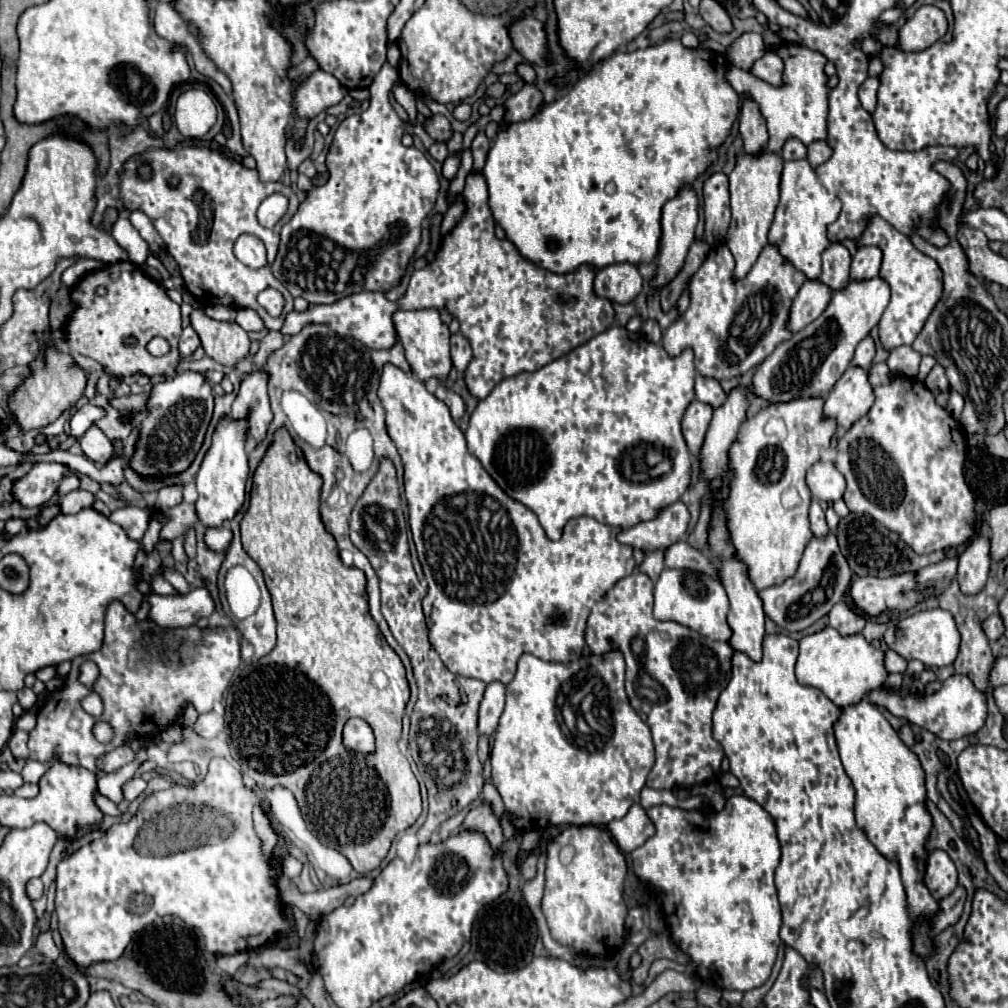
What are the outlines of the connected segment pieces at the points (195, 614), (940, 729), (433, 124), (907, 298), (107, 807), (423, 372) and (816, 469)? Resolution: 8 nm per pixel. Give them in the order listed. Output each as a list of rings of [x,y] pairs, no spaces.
[[[142,585],[140,589],[142,589],[142,593],[148,597],[148,601],[150,601],[148,619],[154,621],[160,629],[190,627],[190,625],[196,625],[196,621],[198,621],[200,617],[210,617],[210,615],[214,613],[214,601],[212,601],[212,597],[210,597],[210,593],[208,593],[206,589],[190,589],[190,593],[178,595],[176,599],[156,595],[156,593],[150,589],[150,585]]]
[[[954,675],[946,679],[942,689],[936,691],[934,695],[908,695],[902,699],[898,693],[892,693],[888,689],[876,689],[866,699],[874,705],[886,707],[896,717],[902,717],[918,727],[936,733],[940,739],[946,741],[976,733],[986,721],[986,697],[982,697],[982,693],[974,689],[974,683],[962,675]]]
[[[434,115],[432,119],[426,119],[424,123],[428,135],[434,139],[434,141],[442,141],[442,143],[448,143],[450,137],[452,137],[452,127],[450,127],[450,121],[442,115]]]
[[[878,215],[866,221],[866,229],[858,237],[858,247],[864,247],[864,245],[874,245],[882,251],[880,277],[888,281],[890,291],[892,291],[890,305],[886,307],[878,323],[880,343],[886,351],[892,351],[902,345],[912,345],[942,295],[942,269],[932,257],[920,253],[906,235],[896,231],[890,223],[886,223]]]
[[[100,791],[94,793],[94,805],[96,805],[102,813],[108,813],[108,815],[118,815],[118,813],[120,813],[118,807],[116,807],[116,803],[112,803],[108,797],[100,795]]]
[[[414,309],[414,311],[396,311],[394,313],[394,325],[400,335],[400,341],[406,351],[406,359],[412,367],[412,371],[422,379],[436,377],[444,381],[452,369],[450,361],[450,331],[448,325],[442,323],[440,313],[436,309]]]
[[[818,461],[806,473],[806,485],[814,499],[818,501],[838,501],[844,495],[846,481],[842,473],[834,467],[834,463]]]

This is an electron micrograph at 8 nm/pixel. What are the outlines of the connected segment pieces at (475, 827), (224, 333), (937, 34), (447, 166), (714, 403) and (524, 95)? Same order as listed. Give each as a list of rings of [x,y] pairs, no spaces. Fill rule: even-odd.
[[[486,803],[470,809],[468,815],[464,817],[460,829],[482,833],[482,835],[488,839],[490,847],[496,849],[496,851],[498,851],[500,845],[504,843],[504,835],[502,835],[502,829],[500,829],[500,821],[498,821],[496,815],[492,813],[490,805],[486,805]]]
[[[202,307],[192,309],[190,325],[200,337],[200,343],[206,355],[212,357],[220,365],[234,367],[250,351],[248,333],[240,325],[216,321],[208,317]]]
[[[932,5],[920,7],[906,23],[898,29],[896,47],[902,51],[924,51],[944,37],[948,29],[946,15]]]
[[[450,155],[446,161],[444,161],[444,169],[442,169],[442,173],[444,173],[444,177],[448,179],[448,181],[452,181],[454,177],[456,177],[456,171],[458,171],[458,165],[460,165],[460,157],[458,155]]]
[[[698,375],[698,377],[696,377],[696,387],[694,387],[694,391],[696,391],[696,399],[698,399],[700,403],[710,405],[712,409],[720,407],[720,405],[726,401],[726,393],[722,391],[720,383],[714,381],[714,379],[704,379],[704,377]]]
[[[524,85],[518,93],[510,95],[504,101],[504,121],[502,123],[510,125],[510,123],[530,119],[536,113],[540,103],[542,103],[542,93],[534,85]]]

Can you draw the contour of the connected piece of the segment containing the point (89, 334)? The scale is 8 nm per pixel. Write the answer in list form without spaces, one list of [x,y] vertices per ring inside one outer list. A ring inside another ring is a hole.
[[[130,261],[106,265],[76,285],[74,299],[78,309],[66,327],[66,347],[70,351],[98,361],[112,377],[126,377],[134,373],[172,377],[176,373],[176,365],[180,361],[178,339],[182,333],[180,305],[170,301],[164,293],[164,287],[146,277],[138,265]],[[98,287],[106,287],[104,297],[96,293]],[[126,335],[136,335],[138,345],[126,347],[120,341]],[[154,337],[164,337],[170,343],[170,353],[162,357],[148,355],[146,343]]]

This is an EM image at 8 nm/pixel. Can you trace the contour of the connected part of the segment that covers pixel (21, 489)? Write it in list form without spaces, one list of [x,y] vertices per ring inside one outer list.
[[[34,463],[32,469],[12,485],[12,495],[22,507],[42,507],[56,493],[60,479],[68,473],[60,463]]]

